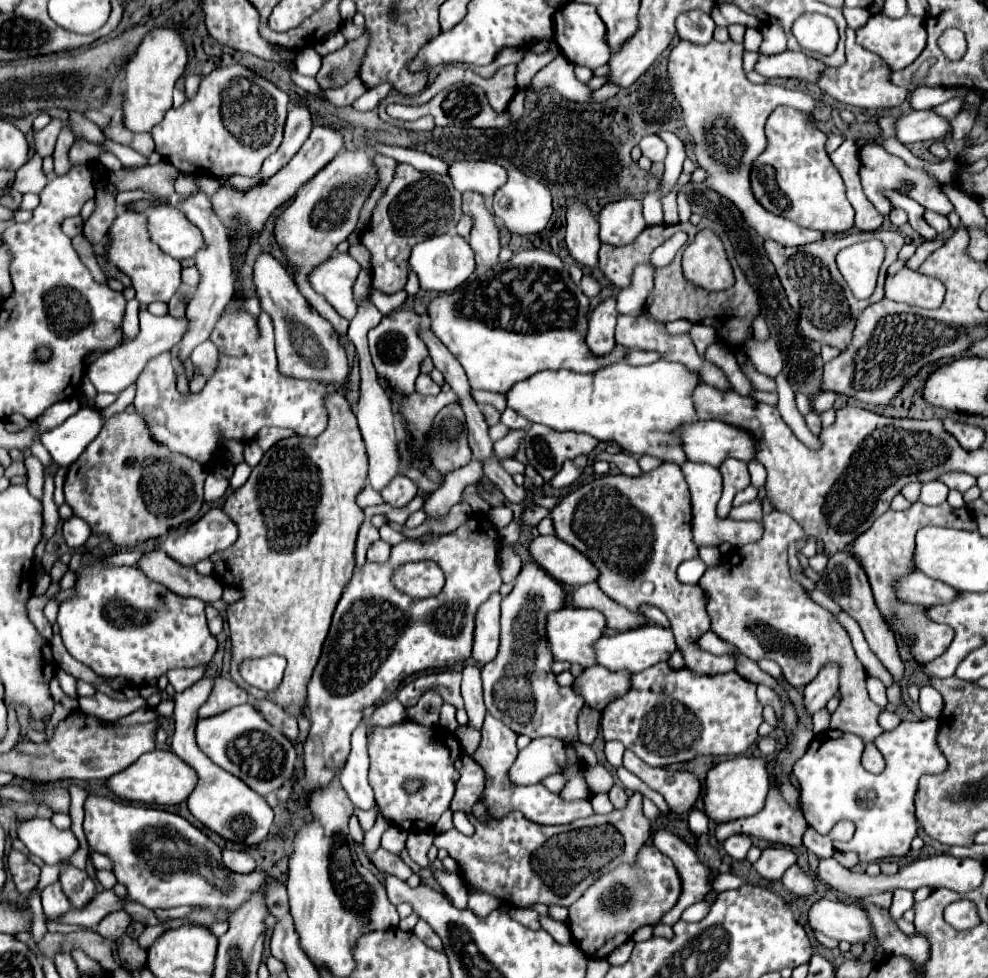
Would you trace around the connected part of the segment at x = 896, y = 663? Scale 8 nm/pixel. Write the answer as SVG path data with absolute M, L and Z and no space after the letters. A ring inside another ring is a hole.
M843 550L843 552L837 552L829 558L829 564L827 568L821 572L821 580L817 582L819 590L823 590L827 596L831 596L837 604L841 604L841 608L861 626L863 634L865 634L865 640L869 644L869 648L875 652L875 656L889 668L889 672L893 674L895 678L895 684L891 688L887 688L887 696L889 696L889 702L891 704L901 704L901 688L899 688L899 680L903 676L903 662L899 658L899 648L897 648L897 640L893 636L893 632L889 630L889 626L885 624L881 612L877 610L875 606L875 600L873 600L873 594L871 594L871 586L869 586L869 580L867 580L867 574L863 570L863 566L859 564L859 560Z

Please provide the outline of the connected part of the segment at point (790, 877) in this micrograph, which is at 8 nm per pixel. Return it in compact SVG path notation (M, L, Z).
M793 864L793 866L785 872L785 876L783 876L783 886L785 886L789 892L793 892L793 894L797 894L797 896L803 896L803 898L811 896L811 894L815 892L815 888L817 888L815 878L809 876L799 864Z

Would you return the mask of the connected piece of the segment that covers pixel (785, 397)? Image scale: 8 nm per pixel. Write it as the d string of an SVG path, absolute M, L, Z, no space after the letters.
M781 372L775 380L777 380L777 394L779 394L779 406L777 406L779 414L783 416L783 420L789 424L789 428L793 430L793 434L795 434L801 442L805 442L811 450L819 450L819 448L821 448L821 440L819 440L819 436L815 436L815 434L807 428L803 416L799 414L799 410L797 410L797 406L795 406L793 388L789 386L785 374Z

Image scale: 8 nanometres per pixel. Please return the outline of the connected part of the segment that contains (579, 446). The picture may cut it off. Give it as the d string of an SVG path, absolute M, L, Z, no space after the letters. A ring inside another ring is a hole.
M531 424L525 430L525 446L527 446L527 456L529 456L529 464L549 482L563 466L565 460L573 460L581 454L591 454L597 448L599 440L589 436L589 434L579 434L579 432L557 432L551 430L543 424Z

